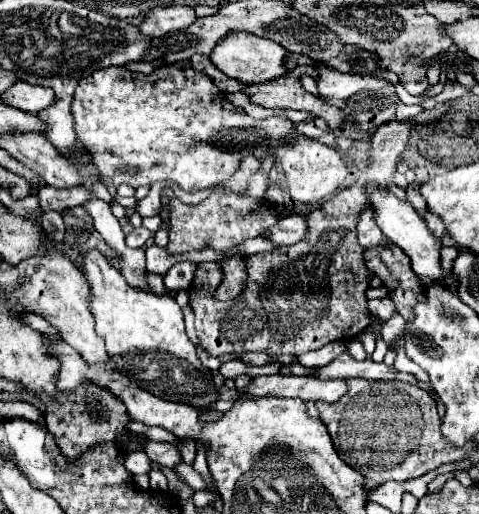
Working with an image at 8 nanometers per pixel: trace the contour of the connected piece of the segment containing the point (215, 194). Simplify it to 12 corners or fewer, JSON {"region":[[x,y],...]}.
{"region":[[260,161],[198,205],[170,197],[170,253],[228,253],[278,217],[248,195]]}

